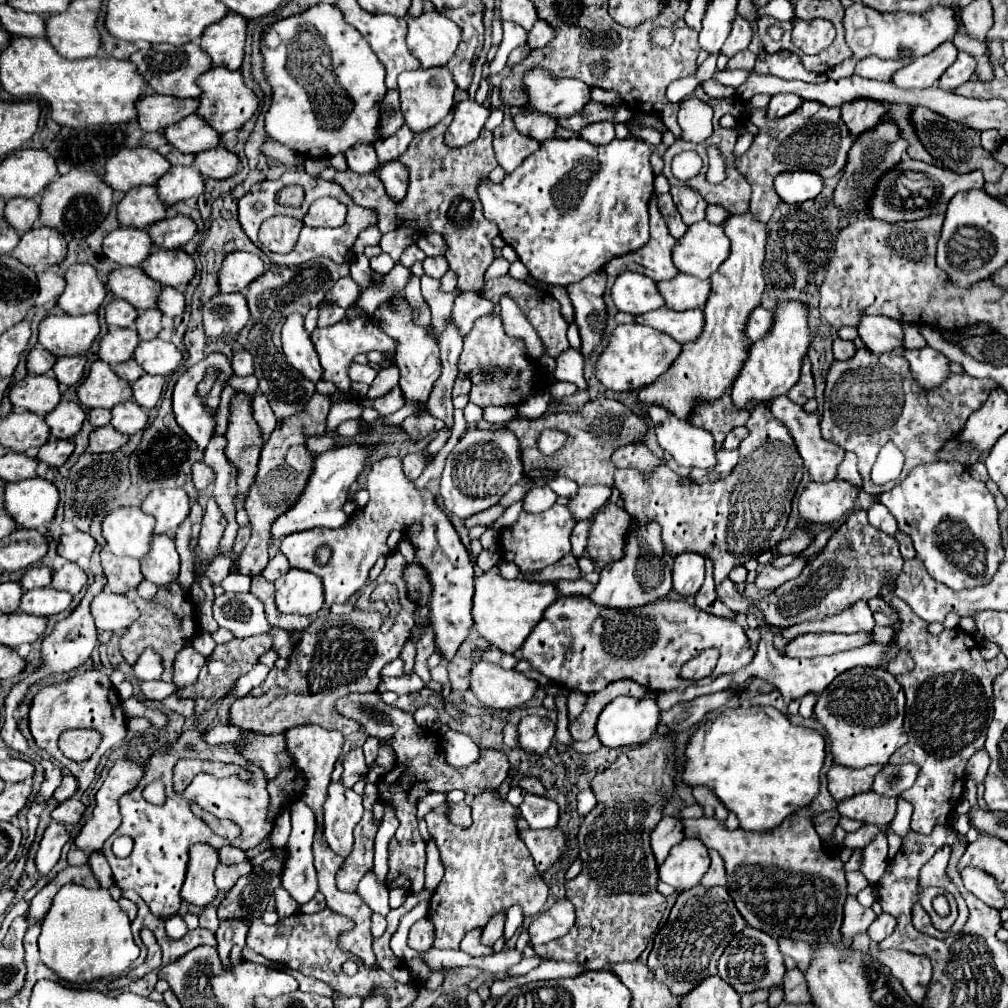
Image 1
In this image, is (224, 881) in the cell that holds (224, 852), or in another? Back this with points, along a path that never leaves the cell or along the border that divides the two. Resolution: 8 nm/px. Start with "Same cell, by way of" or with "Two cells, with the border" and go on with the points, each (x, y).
Two cells, with the border (220, 864), (228, 866), (238, 865), (239, 863), (242, 863), (243, 861), (247, 860)

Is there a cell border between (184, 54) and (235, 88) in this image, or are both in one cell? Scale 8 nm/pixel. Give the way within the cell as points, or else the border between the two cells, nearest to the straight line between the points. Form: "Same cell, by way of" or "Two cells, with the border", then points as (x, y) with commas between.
Two cells, with the border (199, 100), (202, 91), (201, 88), (197, 85), (197, 79), (212, 68)

